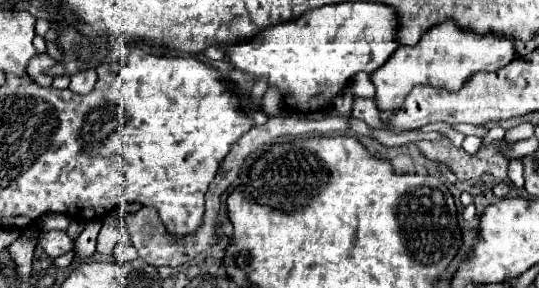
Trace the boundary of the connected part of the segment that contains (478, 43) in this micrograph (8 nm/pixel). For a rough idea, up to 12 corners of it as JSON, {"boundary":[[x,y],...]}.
{"boundary":[[452,21],[372,73],[380,111],[416,85],[458,91],[514,59],[508,37]]}

